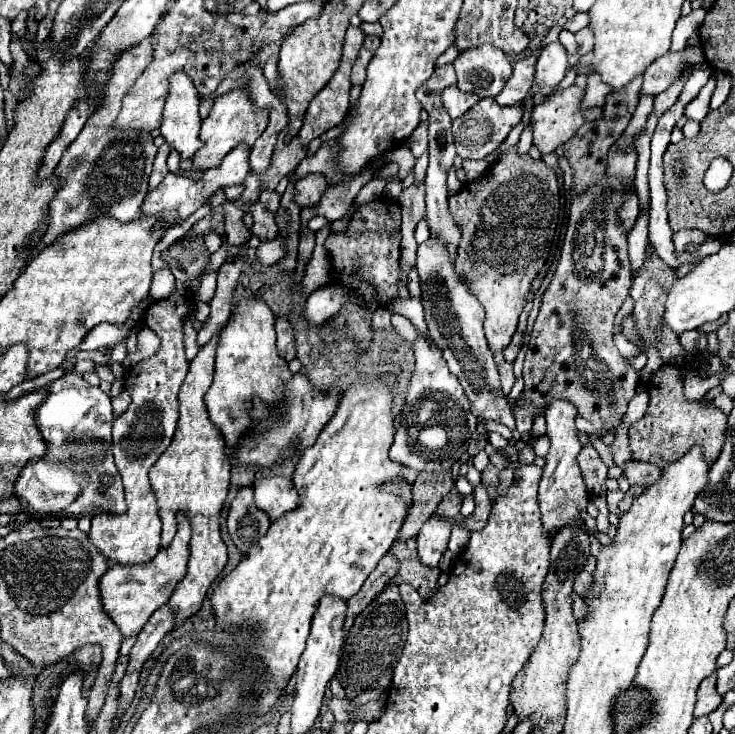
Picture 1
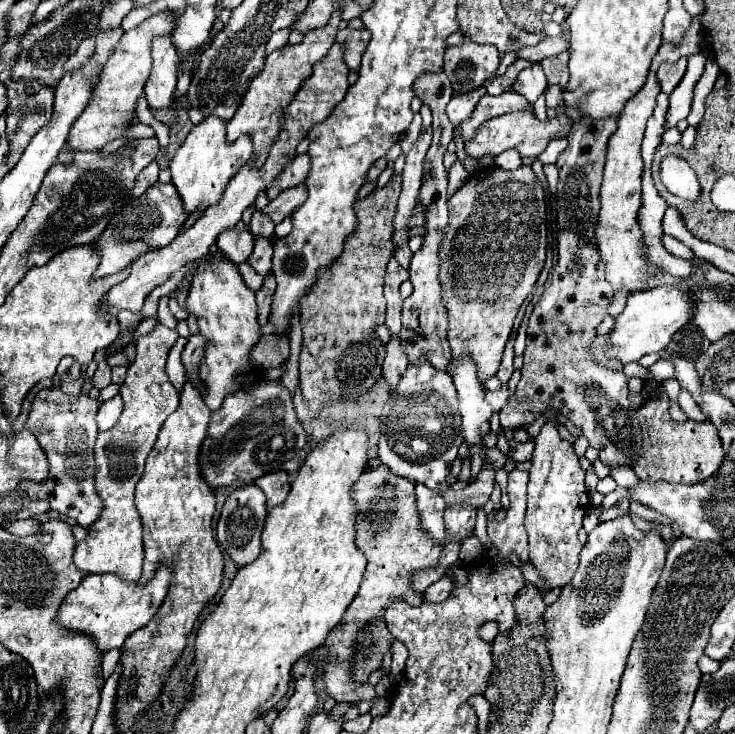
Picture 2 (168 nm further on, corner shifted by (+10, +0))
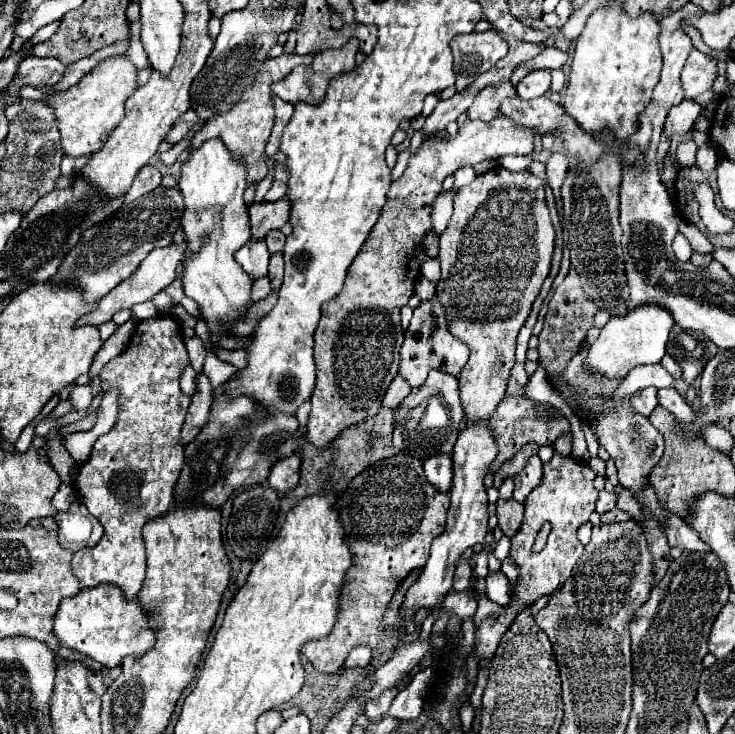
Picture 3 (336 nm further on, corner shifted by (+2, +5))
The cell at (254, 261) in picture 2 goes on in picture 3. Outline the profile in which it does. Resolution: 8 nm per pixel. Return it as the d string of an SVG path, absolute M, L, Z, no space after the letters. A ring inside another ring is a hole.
M281 252L271 254L271 260L269 260L269 278L271 278L271 288L279 290L281 282L283 282L283 254Z

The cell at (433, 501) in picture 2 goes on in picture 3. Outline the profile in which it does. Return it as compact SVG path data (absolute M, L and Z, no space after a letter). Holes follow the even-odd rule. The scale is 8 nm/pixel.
M441 454L441 456L427 458L423 462L423 468L433 488L437 488L439 492L449 492L449 484L453 480L453 462L449 456Z

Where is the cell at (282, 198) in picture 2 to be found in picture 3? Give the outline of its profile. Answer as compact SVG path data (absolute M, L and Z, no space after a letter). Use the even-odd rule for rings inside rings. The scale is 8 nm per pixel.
M281 198L277 202L253 202L249 206L249 224L251 224L251 238L265 238L271 228L281 228L289 220L289 198Z

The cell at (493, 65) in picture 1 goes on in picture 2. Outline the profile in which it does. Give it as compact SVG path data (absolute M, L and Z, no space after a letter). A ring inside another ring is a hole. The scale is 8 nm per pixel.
M465 41L445 51L445 75L451 81L455 93L467 93L485 83L499 67L499 51L489 43Z

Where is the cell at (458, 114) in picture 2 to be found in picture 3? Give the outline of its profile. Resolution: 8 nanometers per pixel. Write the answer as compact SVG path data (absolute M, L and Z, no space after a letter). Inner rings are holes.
M511 82L505 84L495 84L493 88L483 88L481 92L477 92L471 108L467 110L467 116L473 120L483 120L489 122L495 116L499 116L499 104L503 98L513 96L515 88L511 86Z

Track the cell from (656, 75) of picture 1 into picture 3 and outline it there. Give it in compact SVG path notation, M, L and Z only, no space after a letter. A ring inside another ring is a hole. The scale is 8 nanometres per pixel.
M693 50L683 66L681 82L685 100L693 100L697 94L705 92L715 80L715 66L713 62L699 50Z

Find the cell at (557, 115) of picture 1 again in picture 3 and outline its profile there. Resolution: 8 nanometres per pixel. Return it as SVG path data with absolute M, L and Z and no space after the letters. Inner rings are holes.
M497 116L497 120L481 122L481 120L467 120L457 136L449 138L433 138L423 142L419 152L409 158L407 170L399 180L395 180L389 188L389 196L385 208L381 208L381 216L369 234L369 240L361 246L361 252L355 256L353 264L349 266L343 292L337 298L327 300L321 306L321 322L315 330L315 366L317 366L317 380L315 390L311 396L311 412L307 424L307 438L317 444L319 448L329 444L343 428L351 424L359 424L379 412L381 400L387 392L389 382L399 372L399 348L403 344L403 328L399 310L407 304L409 296L413 294L413 282L419 276L419 266L427 260L423 252L423 236L431 230L431 212L433 202L441 194L441 184L445 176L453 174L461 166L475 166L483 160L497 160L505 154L531 154L535 150L535 136L533 128L521 128L513 124L507 116Z

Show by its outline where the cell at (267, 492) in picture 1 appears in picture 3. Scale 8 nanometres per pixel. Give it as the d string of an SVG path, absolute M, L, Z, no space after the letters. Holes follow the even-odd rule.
M297 454L279 460L269 472L269 478L267 478L269 486L277 490L279 496L285 496L299 482L299 466L301 466L301 460Z

